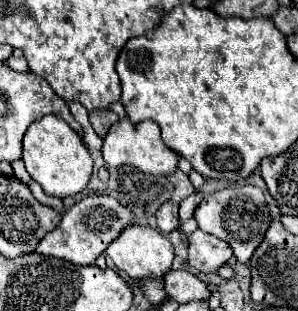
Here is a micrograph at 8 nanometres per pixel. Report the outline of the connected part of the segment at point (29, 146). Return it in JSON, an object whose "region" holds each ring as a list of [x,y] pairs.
{"region":[[[46,115],[34,121],[28,127],[22,145],[24,145],[22,159],[26,163],[26,171],[36,183],[42,185],[42,189],[48,195],[56,195],[64,199],[64,197],[80,193],[88,185],[92,175],[92,157],[86,145],[82,143],[82,139],[78,137],[78,133],[72,131],[72,127],[64,123],[60,117]]]}

